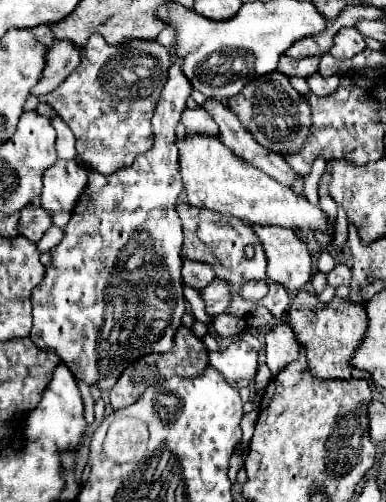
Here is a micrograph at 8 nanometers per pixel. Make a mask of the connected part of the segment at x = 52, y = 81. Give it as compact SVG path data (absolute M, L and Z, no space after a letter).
M57 40L55 46L47 50L47 66L43 68L43 78L39 78L31 94L45 96L55 90L75 70L75 66L79 66L79 52L81 50L71 42Z

